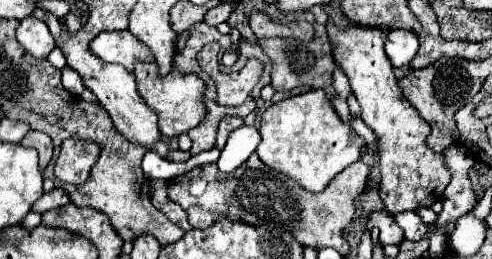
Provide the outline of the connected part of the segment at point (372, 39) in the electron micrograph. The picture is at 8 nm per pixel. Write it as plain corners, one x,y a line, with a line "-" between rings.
333,19
327,21
329,41
333,45
333,59
341,71
349,77
351,89
363,109
363,121
379,137
379,195
389,213
413,211
419,205
431,205
441,199
451,175
441,153
435,153
427,145
431,133
429,123
419,115
419,111
403,97
399,81
393,73
393,65
383,49
387,41
387,31
375,27
363,27
349,23
345,29
337,27

